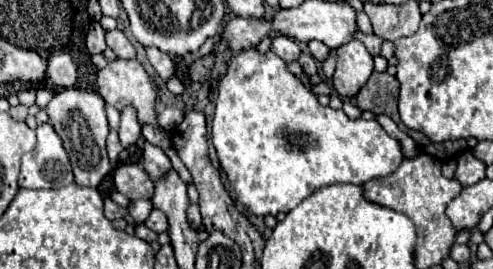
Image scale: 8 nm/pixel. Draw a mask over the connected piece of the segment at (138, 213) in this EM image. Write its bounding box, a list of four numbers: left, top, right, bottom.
[128,199,154,225]

